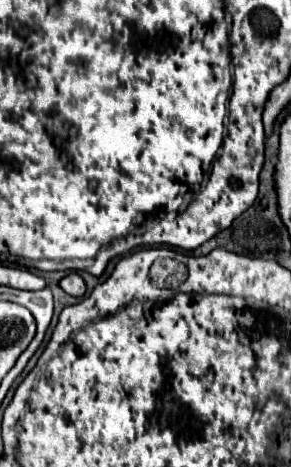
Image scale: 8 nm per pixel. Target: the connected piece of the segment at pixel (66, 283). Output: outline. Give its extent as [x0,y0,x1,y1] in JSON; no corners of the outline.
[60,272,86,296]

